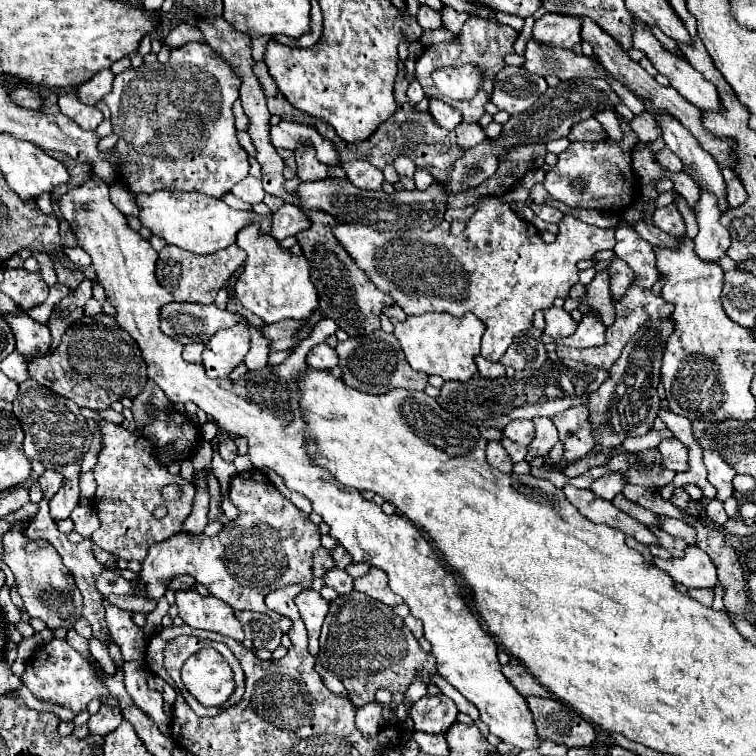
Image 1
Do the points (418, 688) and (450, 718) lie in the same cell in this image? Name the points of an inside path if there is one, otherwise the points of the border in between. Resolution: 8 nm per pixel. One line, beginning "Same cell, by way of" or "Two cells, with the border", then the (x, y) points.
Two cells, with the border (409, 708), (416, 702), (418, 702), (418, 700), (420, 700), (422, 696), (426, 696), (426, 694), (428, 694)

